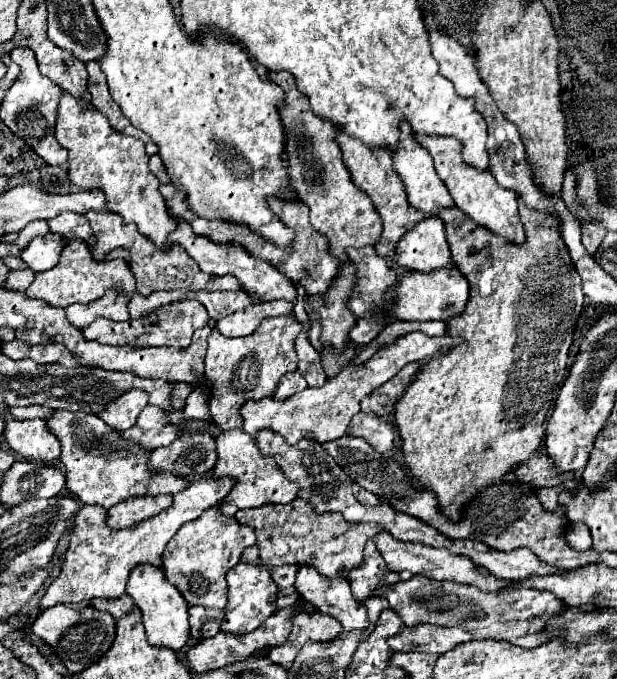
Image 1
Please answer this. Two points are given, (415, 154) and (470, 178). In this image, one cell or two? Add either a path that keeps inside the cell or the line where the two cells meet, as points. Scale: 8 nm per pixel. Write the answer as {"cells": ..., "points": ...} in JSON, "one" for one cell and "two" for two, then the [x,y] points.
{"cells":"two","points":[[416,134],[417,140],[433,157],[435,170],[439,178],[445,183],[455,203],[455,207]]}

